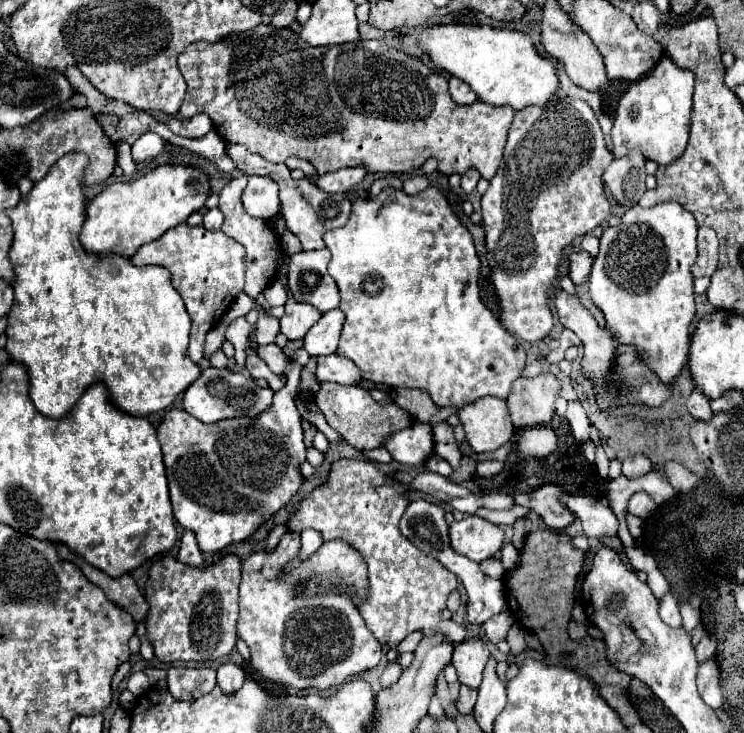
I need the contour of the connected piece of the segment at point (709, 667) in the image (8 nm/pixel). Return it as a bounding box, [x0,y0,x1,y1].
[698,661,724,709]

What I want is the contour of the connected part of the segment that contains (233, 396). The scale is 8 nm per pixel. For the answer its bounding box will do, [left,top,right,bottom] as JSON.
[184,369,274,423]

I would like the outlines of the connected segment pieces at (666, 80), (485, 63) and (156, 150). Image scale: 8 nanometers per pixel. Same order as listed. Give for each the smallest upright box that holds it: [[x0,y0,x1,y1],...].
[[612,55,694,165],[420,23,558,109],[132,131,164,163]]

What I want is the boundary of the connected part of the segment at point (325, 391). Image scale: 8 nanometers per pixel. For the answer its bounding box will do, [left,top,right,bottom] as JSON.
[314,383,412,449]

